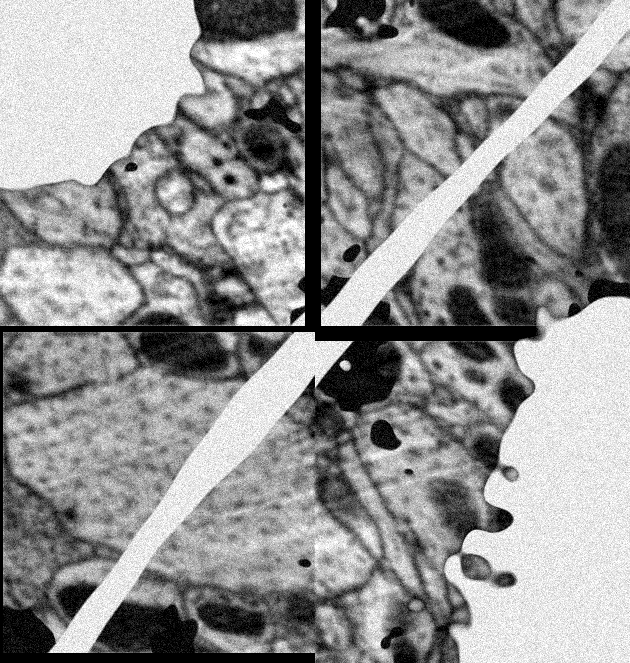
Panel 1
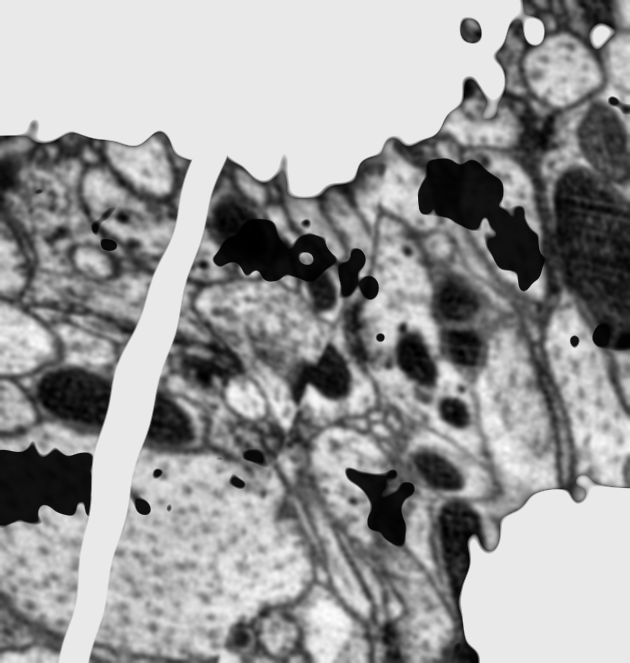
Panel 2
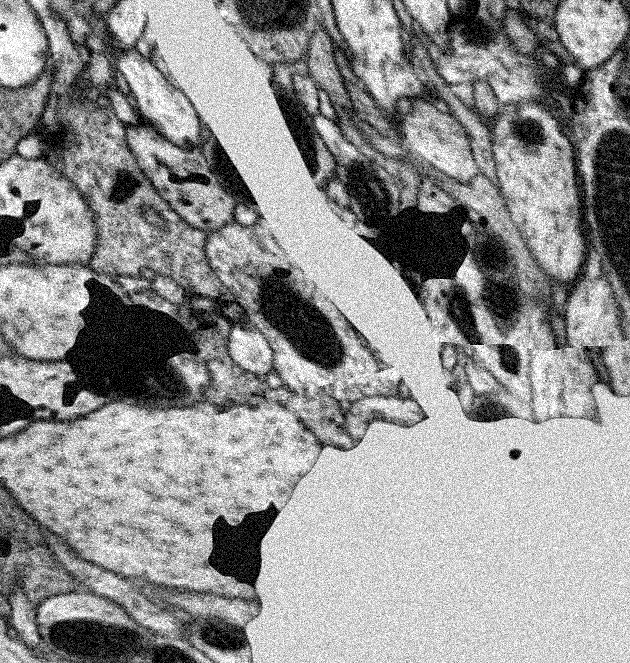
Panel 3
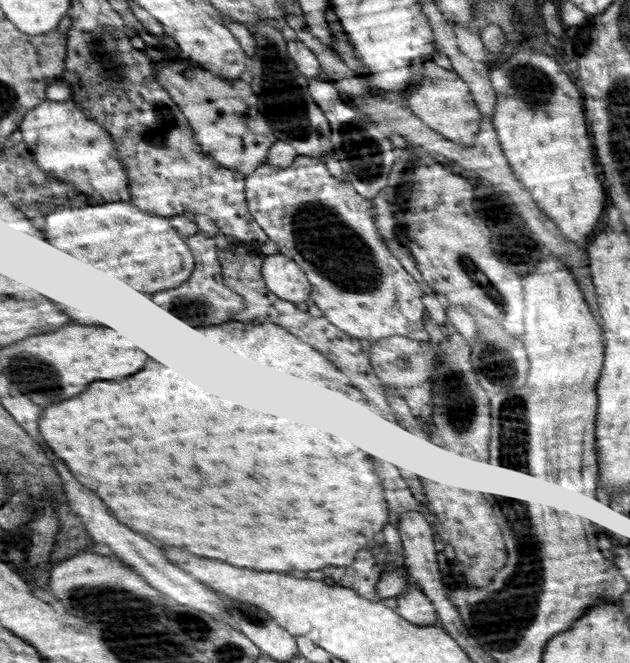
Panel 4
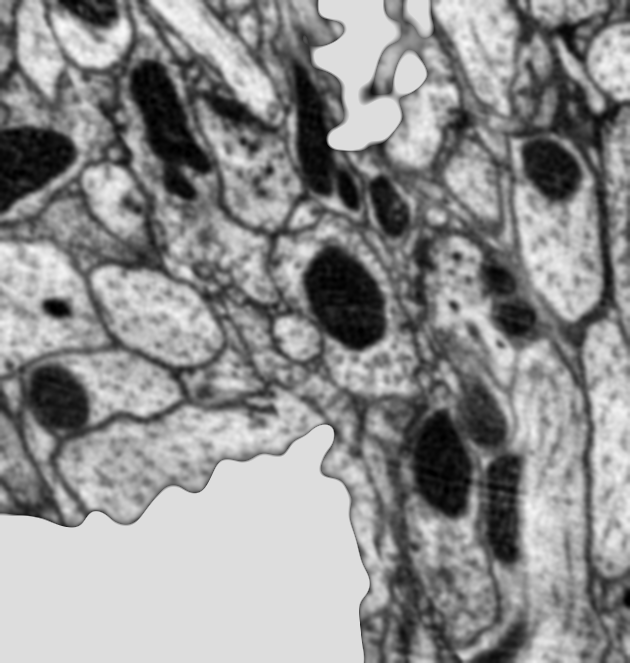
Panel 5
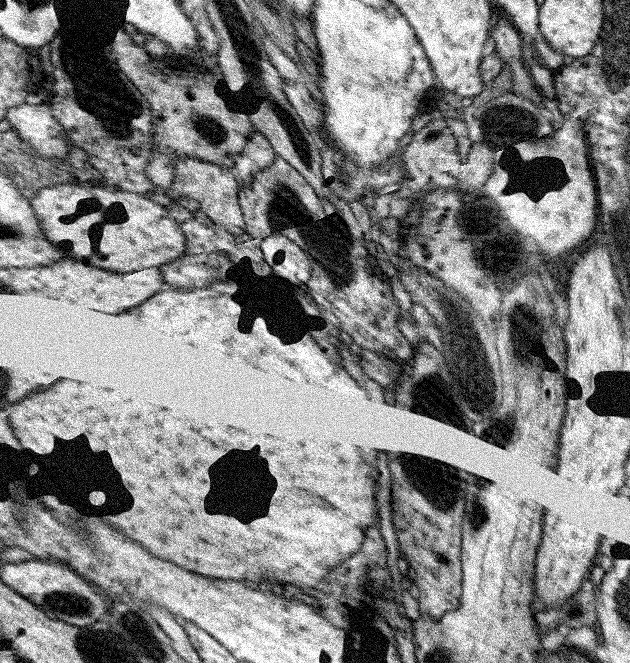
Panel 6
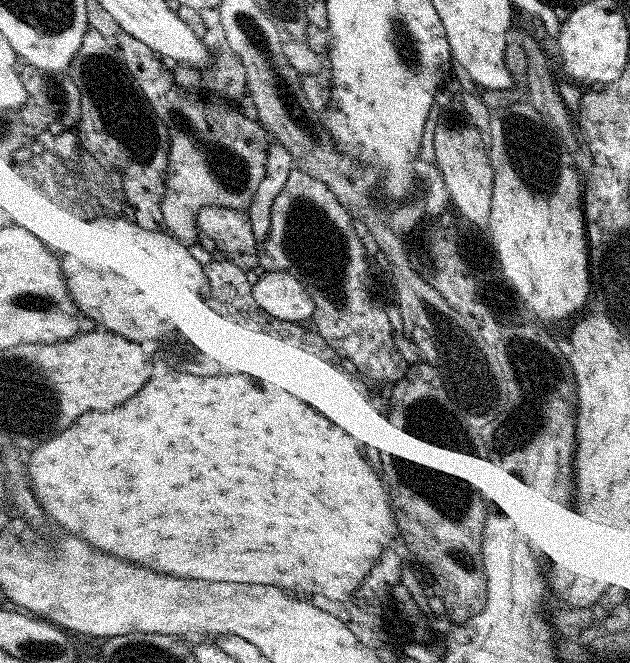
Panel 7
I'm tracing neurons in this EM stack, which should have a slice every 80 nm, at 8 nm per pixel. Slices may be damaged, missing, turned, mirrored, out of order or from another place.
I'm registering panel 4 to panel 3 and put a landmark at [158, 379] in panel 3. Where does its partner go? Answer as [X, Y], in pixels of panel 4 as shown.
[203, 308]

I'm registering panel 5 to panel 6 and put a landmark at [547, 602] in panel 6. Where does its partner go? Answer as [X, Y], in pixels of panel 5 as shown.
[601, 592]

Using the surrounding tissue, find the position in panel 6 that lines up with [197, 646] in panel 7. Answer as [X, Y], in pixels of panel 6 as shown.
[174, 633]

